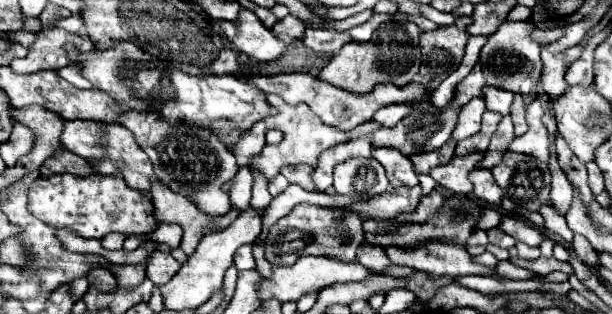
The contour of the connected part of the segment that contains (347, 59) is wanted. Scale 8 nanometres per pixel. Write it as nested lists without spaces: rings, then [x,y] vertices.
[[[410,21],[382,23],[374,31],[370,41],[366,41],[366,43],[352,41],[352,43],[344,45],[340,49],[340,53],[334,55],[328,61],[328,65],[320,71],[318,79],[332,83],[338,89],[352,91],[356,95],[364,95],[364,93],[372,91],[378,83],[396,83],[398,87],[402,87],[408,81],[412,81],[412,77],[416,75],[416,71],[420,67],[418,37],[420,37],[420,29]]]

